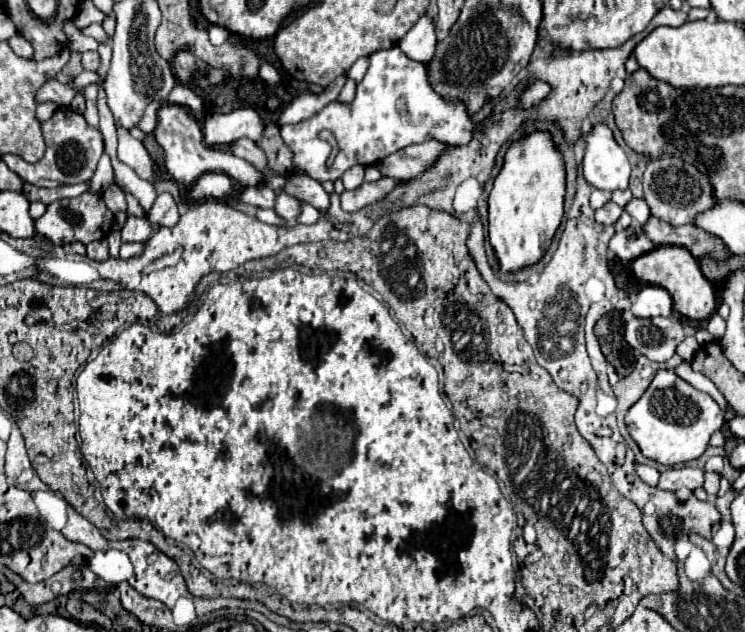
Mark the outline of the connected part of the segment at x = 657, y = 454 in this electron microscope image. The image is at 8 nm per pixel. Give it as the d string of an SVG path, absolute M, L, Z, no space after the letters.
M660 369L646 393L628 409L624 423L644 457L662 465L678 465L704 453L710 435L722 427L724 413L710 395L694 389L676 373Z

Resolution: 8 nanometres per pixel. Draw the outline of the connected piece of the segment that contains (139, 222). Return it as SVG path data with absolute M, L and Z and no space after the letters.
M128 215L126 225L122 227L122 241L136 241L142 243L152 235L152 223L146 217L136 217Z

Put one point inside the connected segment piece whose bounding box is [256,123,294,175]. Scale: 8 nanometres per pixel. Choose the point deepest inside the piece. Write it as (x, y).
(279, 156)

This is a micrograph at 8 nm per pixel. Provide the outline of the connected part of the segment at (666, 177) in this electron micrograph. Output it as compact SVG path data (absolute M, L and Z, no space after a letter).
M662 155L660 159L650 159L644 171L644 199L654 217L678 227L678 225L694 225L696 217L712 207L716 207L714 187L710 185L710 177L698 171L692 163L682 161L676 155Z

